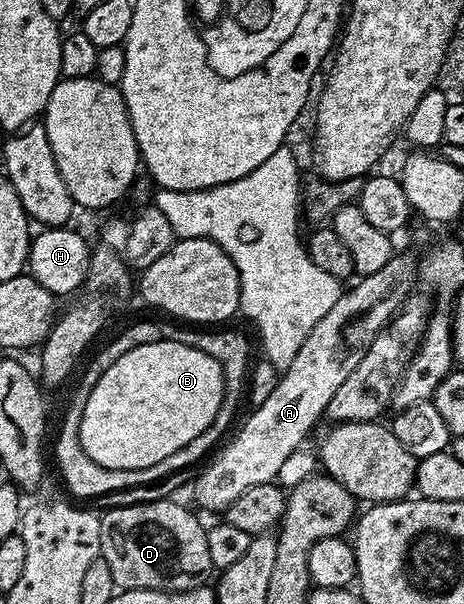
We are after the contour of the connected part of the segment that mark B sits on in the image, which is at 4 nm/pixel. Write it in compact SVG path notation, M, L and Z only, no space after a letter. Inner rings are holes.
M163 337L159 342L142 344L124 353L103 373L87 399L87 408L79 424L79 440L83 442L84 452L89 455L94 453L89 434L101 438L101 446L105 450L113 446L117 455L111 460L111 466L115 469L151 468L155 464L154 460L162 462L167 460L169 454L180 455L181 449L191 445L200 434L201 437L208 435L209 426L215 420L224 399L225 381L219 361L207 356L207 352L199 352L199 348L191 348ZM133 449L142 450L149 458L137 454L133 460L129 459L128 454Z

